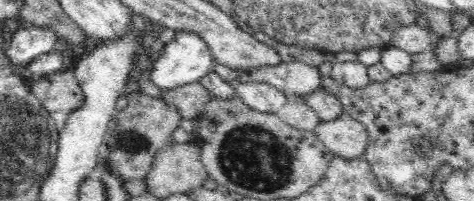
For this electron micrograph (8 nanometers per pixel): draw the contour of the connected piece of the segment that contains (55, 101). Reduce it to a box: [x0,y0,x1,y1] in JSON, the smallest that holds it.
[28,71,84,115]

